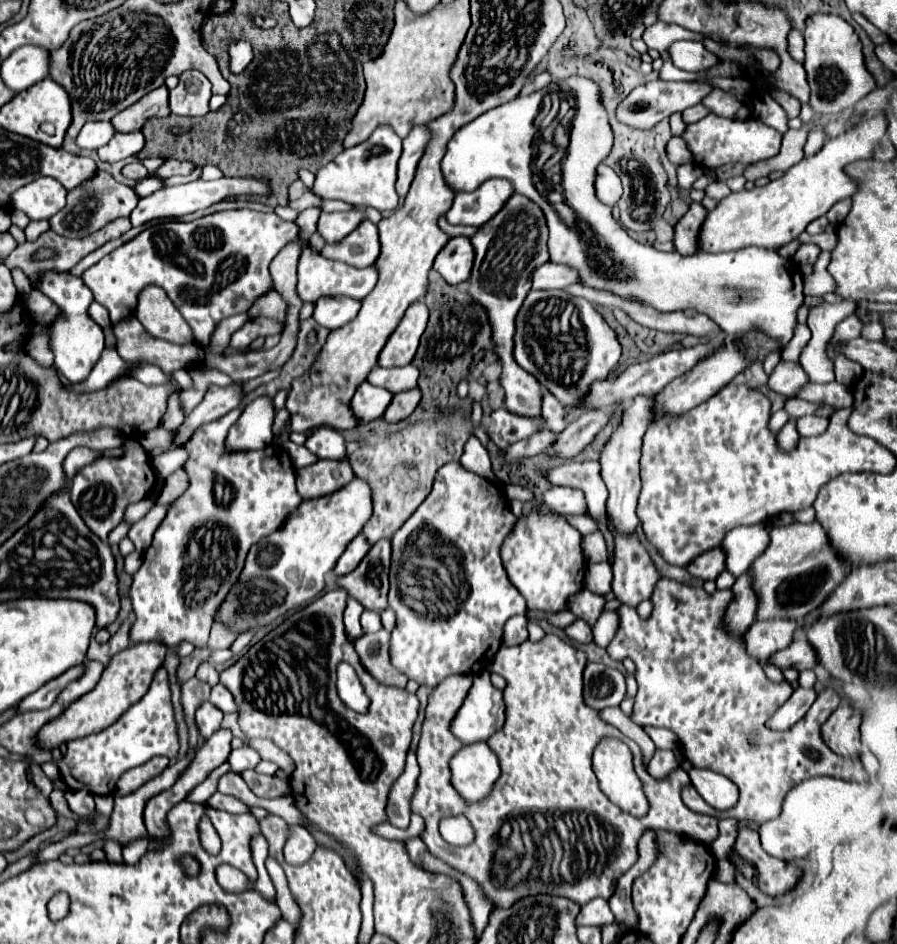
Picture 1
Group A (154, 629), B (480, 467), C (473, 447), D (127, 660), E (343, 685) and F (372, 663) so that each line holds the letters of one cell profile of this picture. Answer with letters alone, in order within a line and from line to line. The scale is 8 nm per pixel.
A
B C
D
E
F

